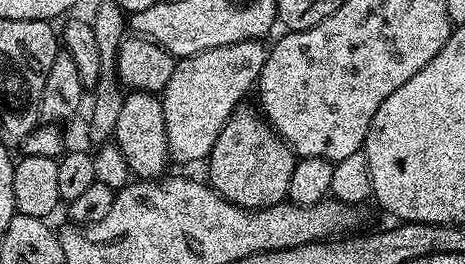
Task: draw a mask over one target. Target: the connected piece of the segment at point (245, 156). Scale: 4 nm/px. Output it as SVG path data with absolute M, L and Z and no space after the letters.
M245 110L234 111L223 125L207 160L207 182L228 203L244 207L247 211L257 211L260 207L286 202L291 173L295 173L298 156L260 114L252 115Z

